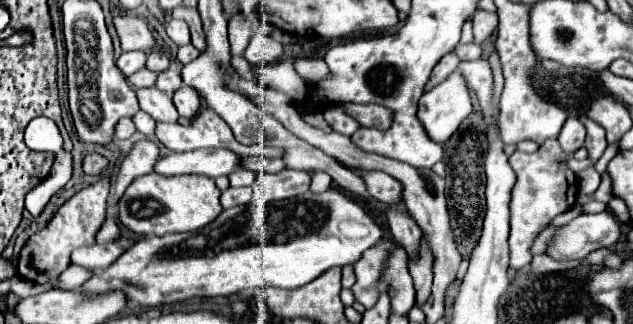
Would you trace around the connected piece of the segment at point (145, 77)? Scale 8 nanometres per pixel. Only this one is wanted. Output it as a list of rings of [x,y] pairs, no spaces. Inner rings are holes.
[[[141,68],[141,70],[137,70],[135,74],[129,76],[129,82],[135,88],[151,88],[151,86],[155,86],[155,78],[157,78],[155,72],[151,72],[149,68]]]

